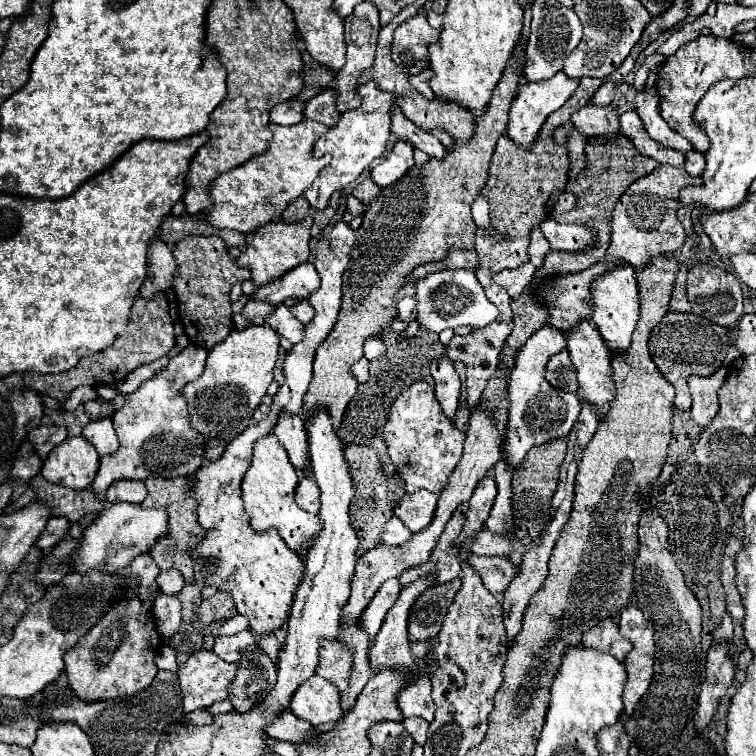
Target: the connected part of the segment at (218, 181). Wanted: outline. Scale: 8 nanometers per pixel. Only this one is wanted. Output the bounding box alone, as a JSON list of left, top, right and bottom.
[205,120,331,234]

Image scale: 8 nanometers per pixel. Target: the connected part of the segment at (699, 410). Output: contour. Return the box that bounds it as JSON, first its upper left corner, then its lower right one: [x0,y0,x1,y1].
[687,366,727,426]

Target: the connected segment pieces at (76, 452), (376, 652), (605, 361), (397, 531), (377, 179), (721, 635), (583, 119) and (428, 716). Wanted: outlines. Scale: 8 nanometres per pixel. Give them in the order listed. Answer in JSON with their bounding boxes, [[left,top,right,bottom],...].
[[41,436,99,488],[369,580,431,672],[567,320,613,418],[383,516,413,546],[371,140,413,188],[715,612,733,642],[571,104,619,136],[399,676,433,722]]

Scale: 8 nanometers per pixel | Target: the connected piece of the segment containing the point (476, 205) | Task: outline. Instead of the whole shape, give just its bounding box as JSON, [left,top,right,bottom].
[473,196,503,240]

